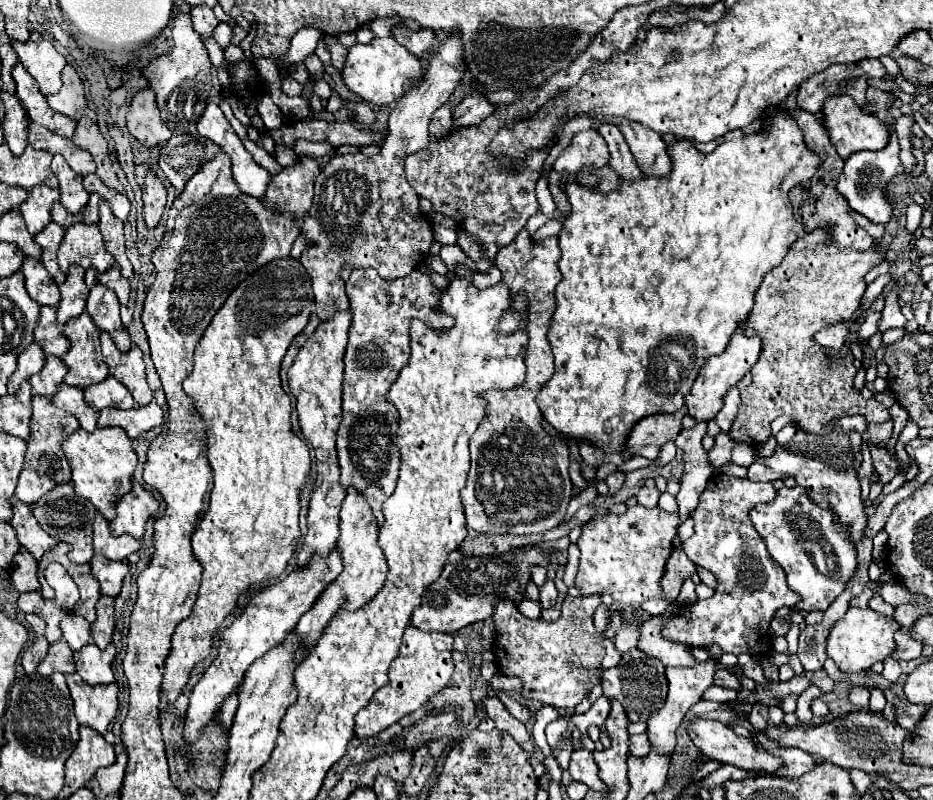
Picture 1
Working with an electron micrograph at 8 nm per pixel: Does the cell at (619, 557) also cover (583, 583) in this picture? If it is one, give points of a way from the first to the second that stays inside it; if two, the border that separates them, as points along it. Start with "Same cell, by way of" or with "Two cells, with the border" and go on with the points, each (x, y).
Same cell, by way of (607, 554), (593, 577)

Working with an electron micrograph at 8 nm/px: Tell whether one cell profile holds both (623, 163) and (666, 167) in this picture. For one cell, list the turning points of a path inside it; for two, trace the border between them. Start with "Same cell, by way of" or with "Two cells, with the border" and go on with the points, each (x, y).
Two cells, with the border (617, 124), (620, 131), (622, 131), (622, 135), (626, 138), (626, 143), (630, 147), (638, 167), (644, 173)

